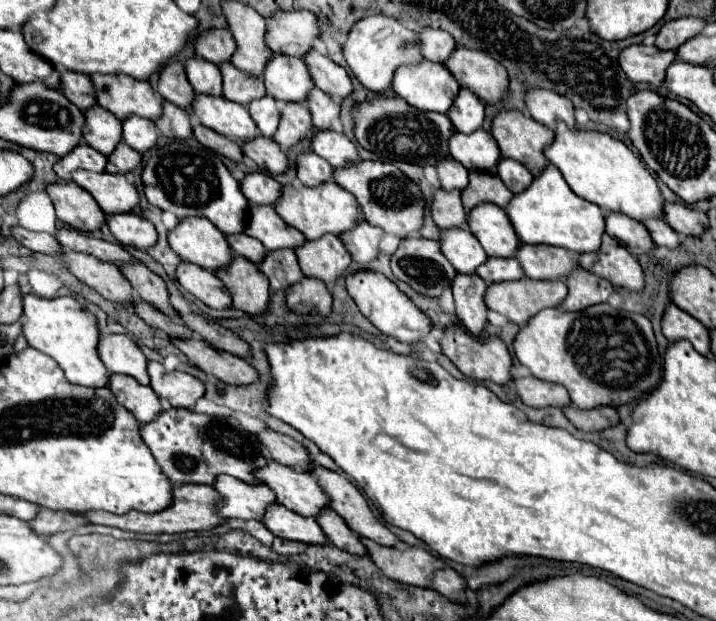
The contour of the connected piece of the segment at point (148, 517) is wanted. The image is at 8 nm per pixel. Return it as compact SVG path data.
M184 484L184 486L176 486L174 488L174 500L168 508L164 508L164 512L154 512L154 514L146 514L146 512L126 512L124 516L116 516L112 512L82 512L80 516L84 516L88 522L94 524L106 524L106 526L116 526L122 530L130 530L130 532L188 532L188 530L210 530L212 526L216 526L222 518L214 512L214 502L216 502L216 490L212 486L204 486L204 484Z

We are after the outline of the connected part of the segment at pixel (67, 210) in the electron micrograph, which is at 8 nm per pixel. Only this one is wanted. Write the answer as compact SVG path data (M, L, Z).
M50 184L46 192L54 202L58 220L70 228L80 232L94 232L106 224L106 214L100 210L96 200L78 184Z

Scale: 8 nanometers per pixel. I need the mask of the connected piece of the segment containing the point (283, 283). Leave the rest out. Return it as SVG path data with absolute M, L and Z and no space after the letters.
M294 250L268 252L258 268L268 276L272 292L288 290L292 284L298 284L304 278Z

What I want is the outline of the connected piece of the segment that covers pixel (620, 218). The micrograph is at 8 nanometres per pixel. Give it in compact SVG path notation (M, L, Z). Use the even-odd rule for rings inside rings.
M618 212L606 214L606 234L610 234L620 244L624 244L628 252L632 252L634 256L648 254L654 248L652 238L648 236L648 230L644 228L644 224Z

